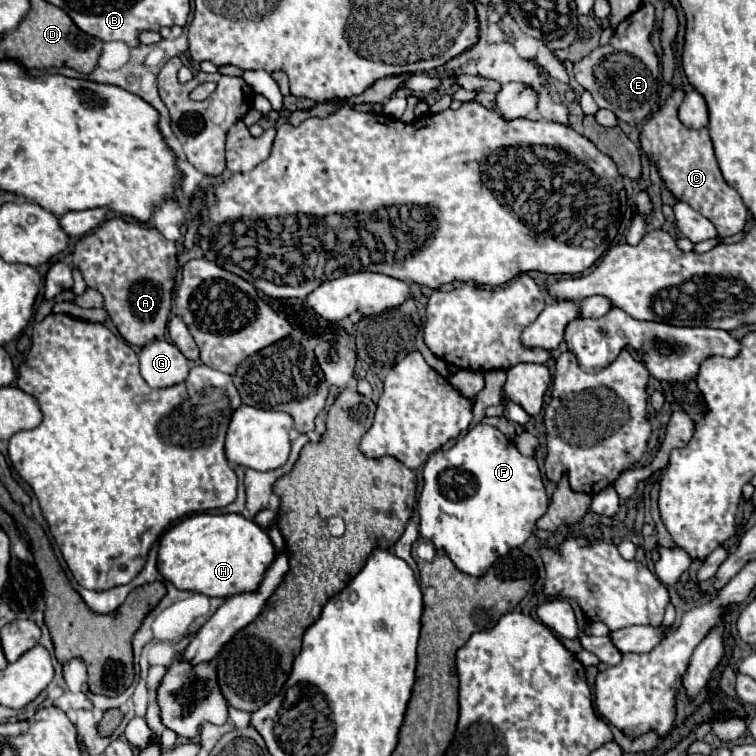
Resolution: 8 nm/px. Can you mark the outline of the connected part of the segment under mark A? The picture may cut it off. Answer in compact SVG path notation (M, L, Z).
M115 217L77 241L73 265L81 271L87 287L103 295L105 311L121 337L131 345L143 347L165 337L177 275L175 255L175 243L167 241L157 229Z

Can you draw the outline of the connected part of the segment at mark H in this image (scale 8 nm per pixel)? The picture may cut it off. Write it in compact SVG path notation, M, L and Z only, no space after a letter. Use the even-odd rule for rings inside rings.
M199 513L185 517L161 537L157 569L177 589L225 599L259 587L273 559L275 547L255 521L235 513Z

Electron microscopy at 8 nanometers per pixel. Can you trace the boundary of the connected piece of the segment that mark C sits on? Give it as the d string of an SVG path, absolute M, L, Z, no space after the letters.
M675 87L671 95L667 97L665 105L659 107L651 119L645 123L639 139L641 139L641 151L647 155L649 163L657 167L657 173L661 175L665 187L675 195L677 201L689 203L691 209L707 217L719 237L731 237L743 231L747 221L747 207L743 205L739 193L729 187L719 171L713 143L709 139L709 129L687 129L679 117L677 117L677 99L683 99L685 91Z

